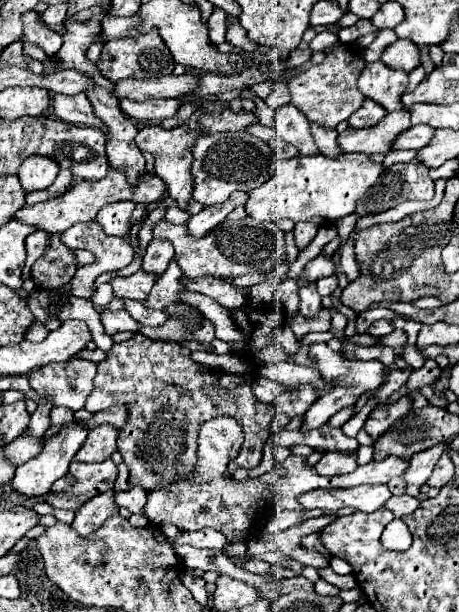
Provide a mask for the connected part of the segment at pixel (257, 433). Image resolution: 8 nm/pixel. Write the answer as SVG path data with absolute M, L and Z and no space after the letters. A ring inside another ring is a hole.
M133 335L125 343L115 343L107 359L99 363L97 375L93 379L95 389L91 391L85 409L91 413L97 413L101 409L107 409L111 405L129 403L129 417L125 427L119 433L117 439L117 451L123 455L123 461L129 465L129 481L131 485L139 485L145 491L153 491L155 487L165 487L167 483L181 479L183 475L191 473L191 467L195 467L195 451L197 451L197 439L199 439L199 425L215 417L233 417L243 427L245 443L239 449L239 455L228 464L227 475L231 475L237 467L257 467L263 457L263 445L271 437L271 421L275 411L271 411L271 405L259 403L251 391L251 377L243 375L231 375L225 372L211 372L201 368L189 357L189 349L175 343L175 341L155 341L145 335ZM163 405L169 405L169 413L173 417L161 417Z

